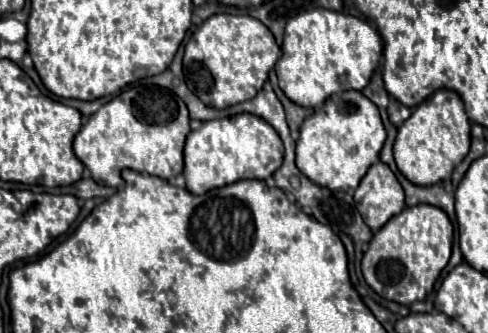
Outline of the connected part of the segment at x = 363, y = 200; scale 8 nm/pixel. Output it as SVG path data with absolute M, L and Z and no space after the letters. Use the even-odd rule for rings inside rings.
M376 162L360 180L360 186L354 192L354 202L364 222L376 232L394 214L404 210L404 190L394 172L384 162Z

